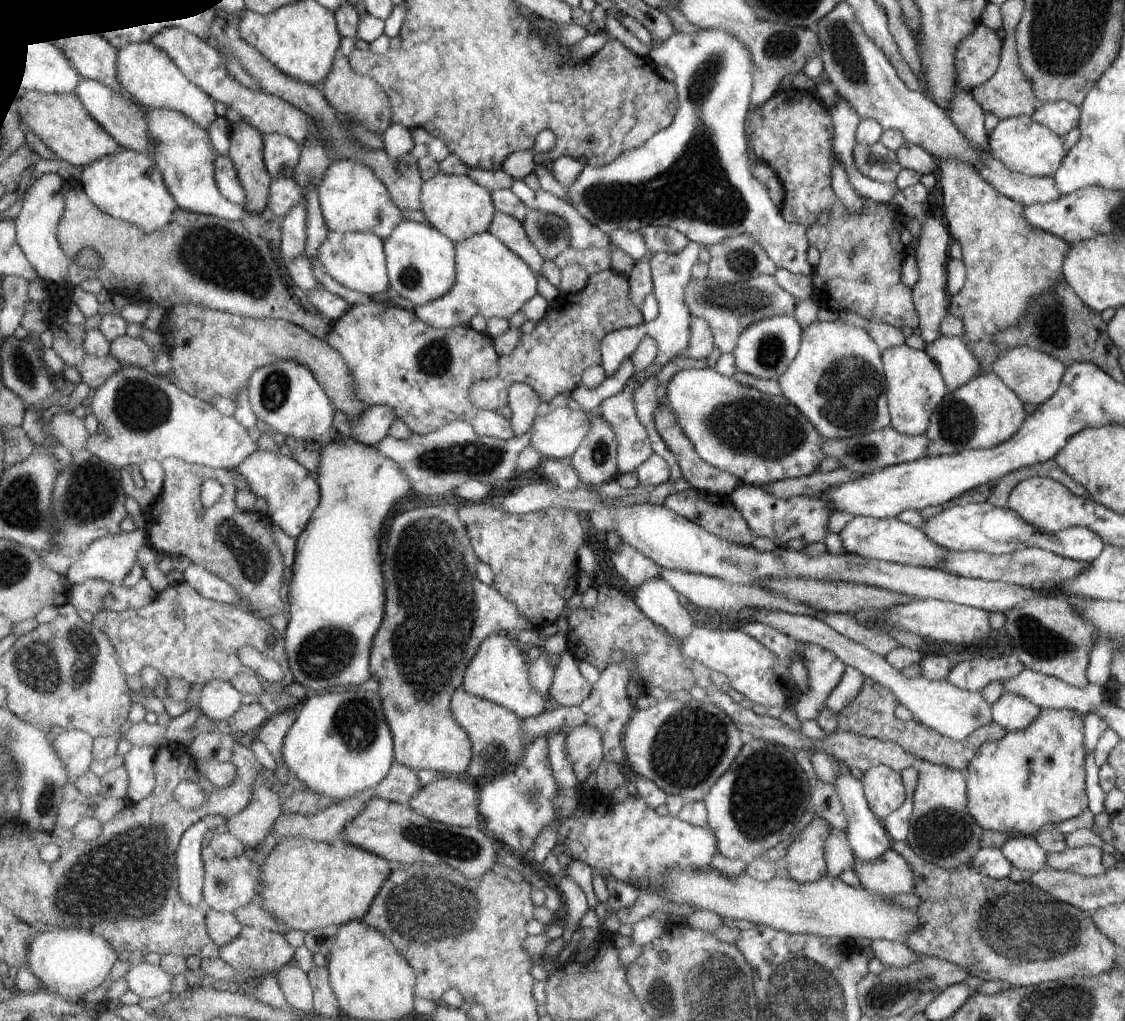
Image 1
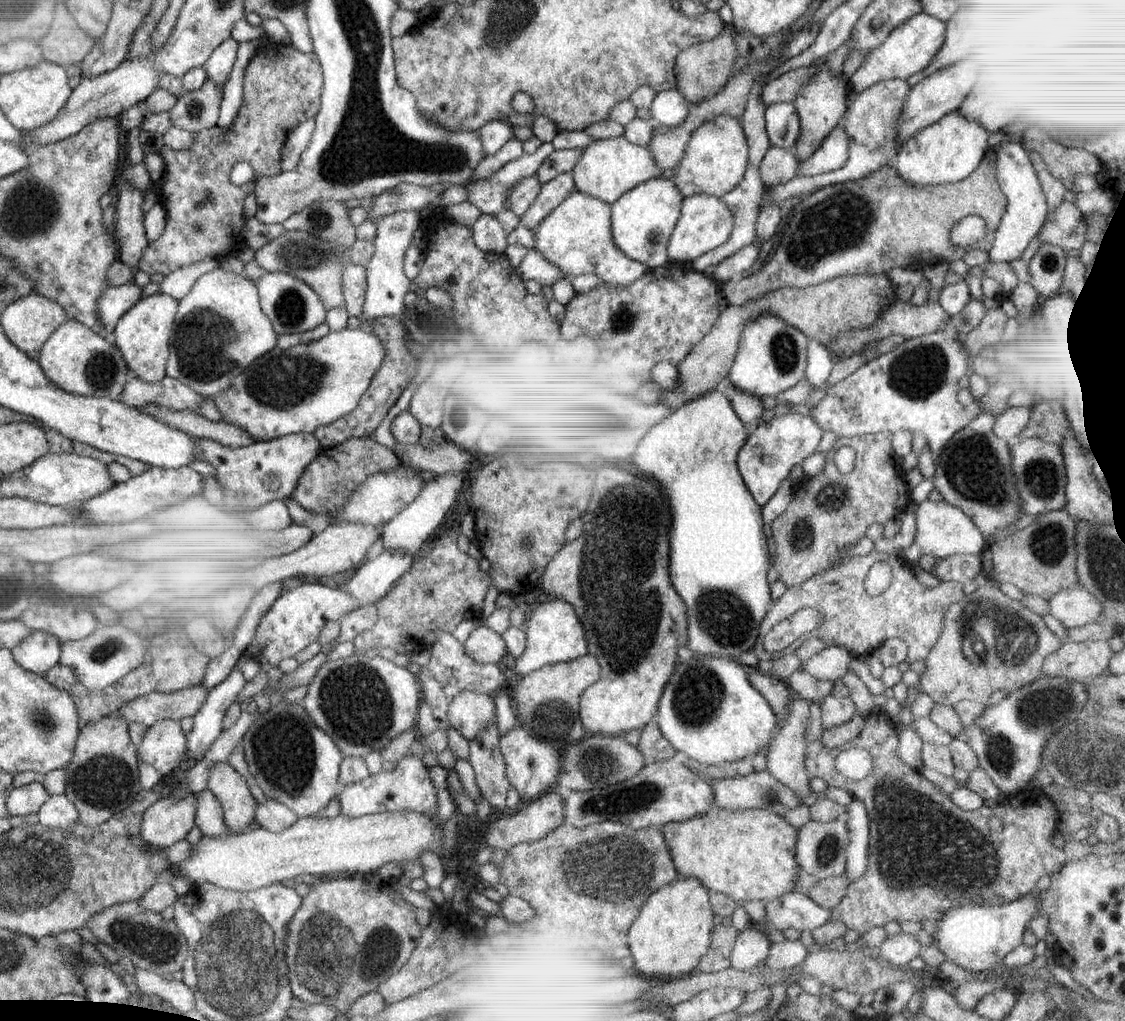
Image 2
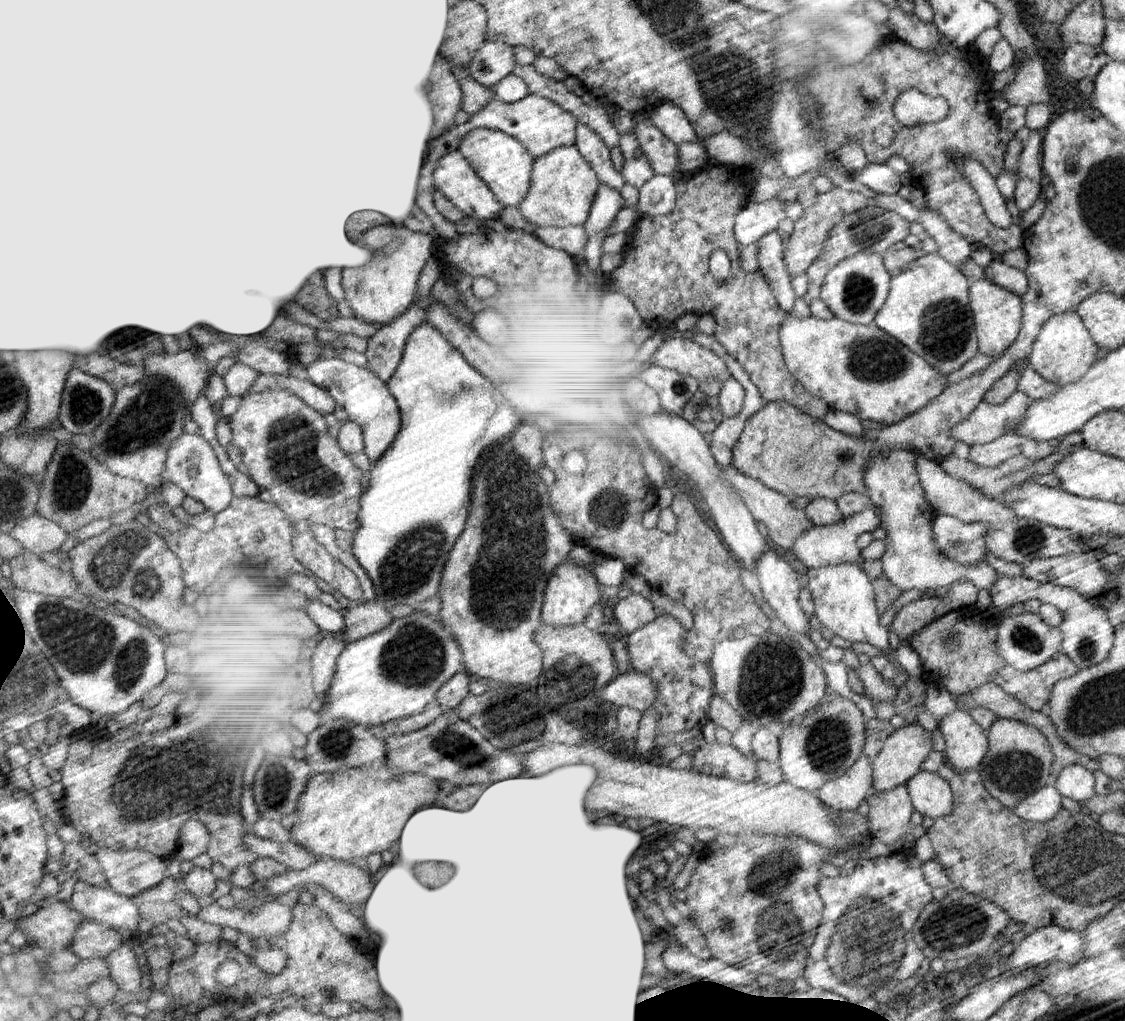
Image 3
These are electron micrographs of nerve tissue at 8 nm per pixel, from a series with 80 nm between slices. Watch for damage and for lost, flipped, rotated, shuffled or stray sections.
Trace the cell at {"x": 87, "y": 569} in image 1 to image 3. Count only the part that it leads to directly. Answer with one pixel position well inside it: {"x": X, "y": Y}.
{"x": 193, "y": 464}

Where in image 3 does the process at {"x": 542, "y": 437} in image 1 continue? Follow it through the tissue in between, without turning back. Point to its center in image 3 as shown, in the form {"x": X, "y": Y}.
{"x": 683, "y": 355}

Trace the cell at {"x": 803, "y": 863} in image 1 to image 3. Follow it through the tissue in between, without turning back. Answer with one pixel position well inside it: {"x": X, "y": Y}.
{"x": 900, "y": 757}

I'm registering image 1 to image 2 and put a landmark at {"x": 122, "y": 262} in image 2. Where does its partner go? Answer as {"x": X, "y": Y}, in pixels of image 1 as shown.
{"x": 938, "y": 314}

